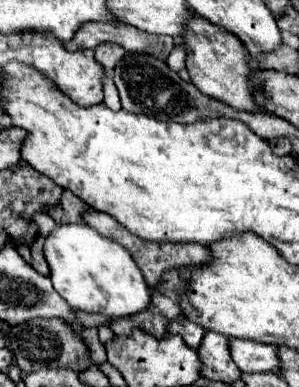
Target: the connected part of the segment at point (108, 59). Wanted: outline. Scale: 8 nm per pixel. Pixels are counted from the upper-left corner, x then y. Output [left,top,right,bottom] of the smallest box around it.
[94,43,126,73]

